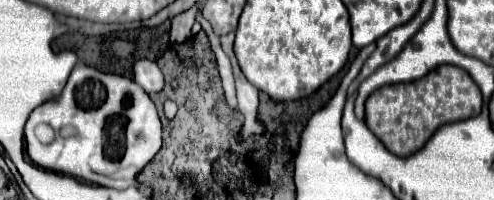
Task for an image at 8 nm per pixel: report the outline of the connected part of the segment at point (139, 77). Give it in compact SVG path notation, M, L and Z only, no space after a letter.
M139 59L133 67L133 73L135 73L135 81L147 91L147 93L159 93L163 91L163 73L161 69L157 67L157 63L149 61L149 59Z

